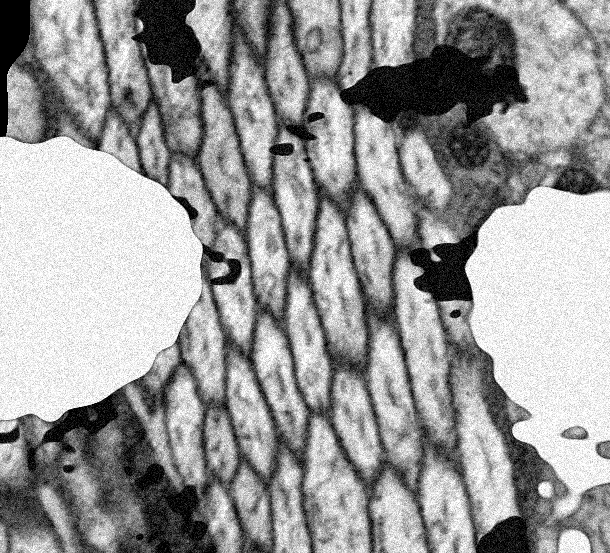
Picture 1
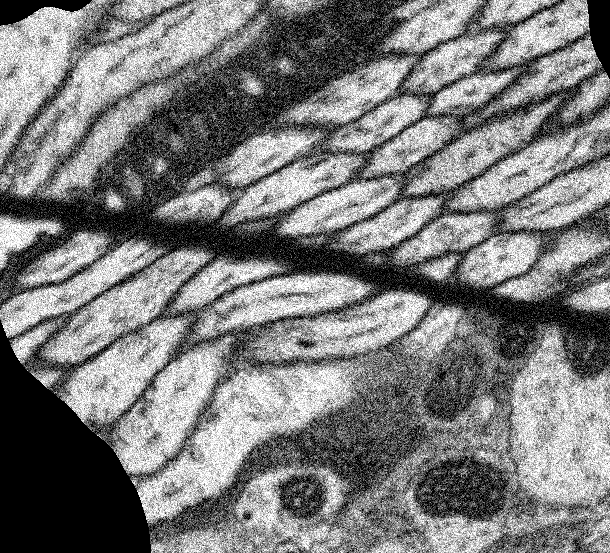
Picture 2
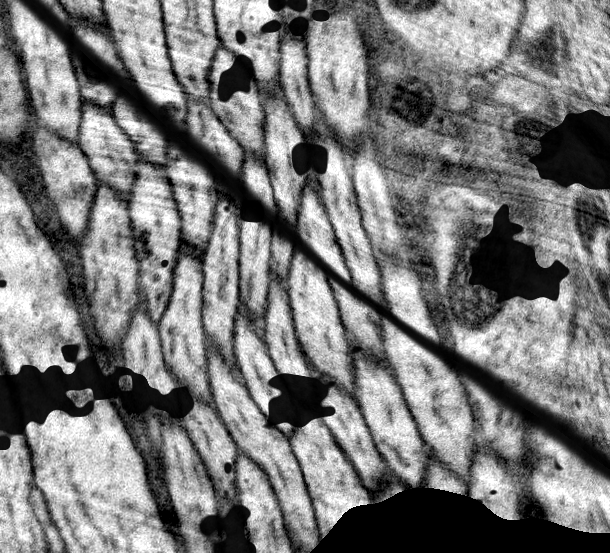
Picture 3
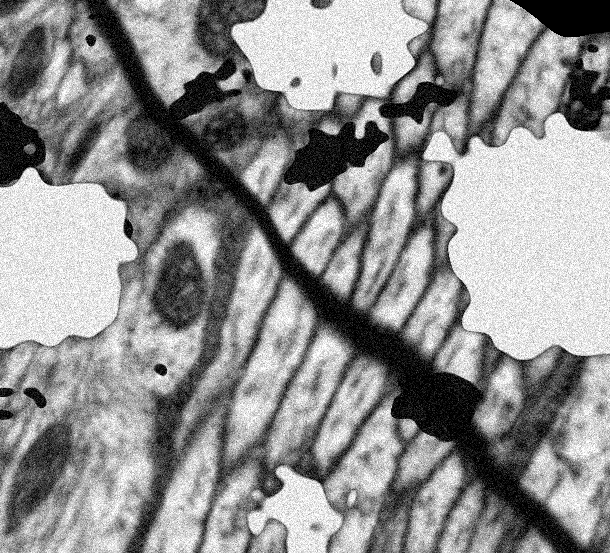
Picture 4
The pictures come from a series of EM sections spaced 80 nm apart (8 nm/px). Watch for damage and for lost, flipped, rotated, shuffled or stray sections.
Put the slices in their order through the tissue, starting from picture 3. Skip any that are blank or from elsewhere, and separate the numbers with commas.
3, 4, 1, 2

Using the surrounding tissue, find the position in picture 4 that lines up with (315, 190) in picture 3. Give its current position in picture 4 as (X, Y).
(316, 221)

